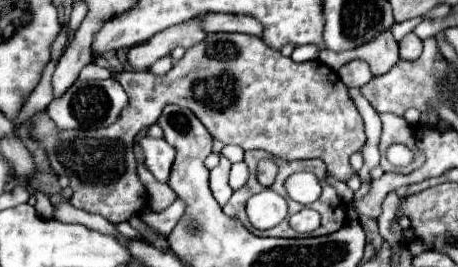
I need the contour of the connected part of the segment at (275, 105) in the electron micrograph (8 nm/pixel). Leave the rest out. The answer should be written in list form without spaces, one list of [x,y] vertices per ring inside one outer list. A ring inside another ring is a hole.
[[[210,34],[204,42],[192,46],[184,54],[184,58],[178,60],[164,76],[154,76],[152,72],[114,70],[112,78],[118,80],[128,94],[128,106],[120,112],[120,120],[116,120],[112,126],[96,130],[56,130],[56,124],[48,118],[46,112],[36,112],[30,126],[30,138],[46,150],[52,170],[58,176],[70,178],[70,188],[74,190],[70,204],[74,208],[100,214],[112,224],[124,222],[126,218],[130,218],[130,214],[140,212],[148,202],[148,192],[136,174],[132,144],[134,136],[140,130],[152,126],[158,120],[160,110],[168,104],[178,104],[192,110],[198,120],[208,128],[208,132],[224,144],[236,144],[244,150],[262,148],[284,160],[320,158],[324,160],[328,172],[338,180],[350,178],[352,168],[348,158],[358,152],[366,142],[362,116],[348,98],[346,88],[334,70],[330,70],[318,60],[296,64],[292,58],[286,58],[278,50],[268,48],[258,36]]]

